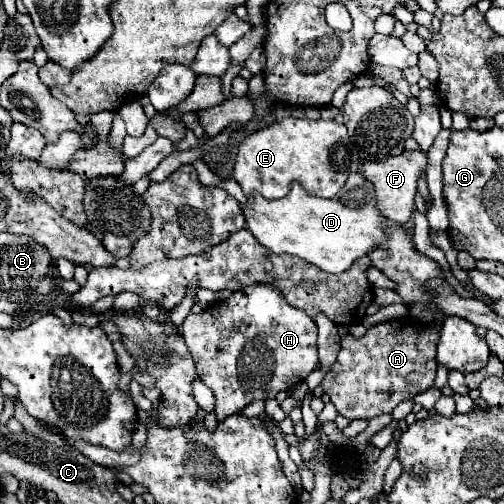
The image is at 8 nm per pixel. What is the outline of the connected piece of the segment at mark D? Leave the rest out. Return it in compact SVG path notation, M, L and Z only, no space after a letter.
M353 173L333 199L307 195L299 183L293 183L291 193L279 201L261 197L263 195L251 195L247 203L241 205L251 235L271 253L297 255L299 259L319 267L325 273L339 275L347 271L355 259L367 255L381 241L385 241L385 217L375 205L373 185L365 181L361 173Z

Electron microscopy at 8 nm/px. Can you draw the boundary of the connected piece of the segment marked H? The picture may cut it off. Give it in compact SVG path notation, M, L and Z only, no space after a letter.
M249 285L235 291L227 301L219 301L217 307L207 307L199 315L187 315L181 325L187 347L193 353L193 361L201 381L215 393L215 415L221 423L227 415L241 413L255 399L273 399L283 389L293 389L299 381L315 369L317 357L317 325L311 317L299 309L293 309L277 287Z

